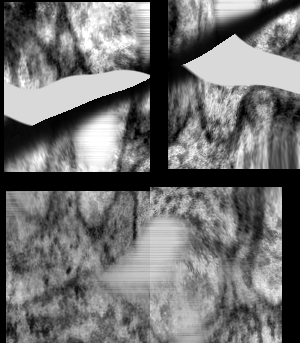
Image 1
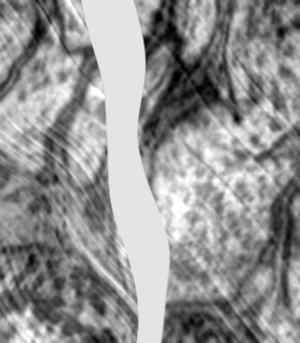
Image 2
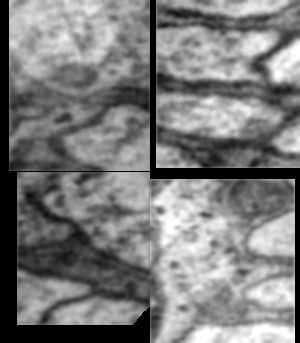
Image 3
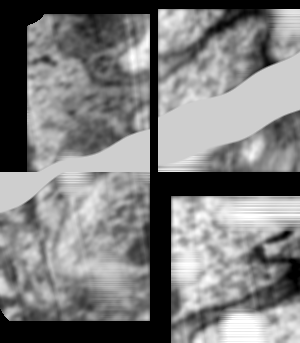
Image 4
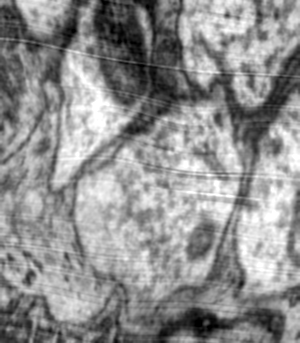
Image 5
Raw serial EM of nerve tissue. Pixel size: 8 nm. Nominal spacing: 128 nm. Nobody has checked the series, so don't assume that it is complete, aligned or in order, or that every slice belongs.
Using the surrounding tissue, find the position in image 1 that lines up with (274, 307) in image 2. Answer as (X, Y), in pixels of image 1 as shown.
(245, 290)

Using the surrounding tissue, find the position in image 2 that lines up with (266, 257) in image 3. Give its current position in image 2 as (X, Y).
(42, 154)

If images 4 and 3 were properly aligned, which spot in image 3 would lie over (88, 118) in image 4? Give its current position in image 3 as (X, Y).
(221, 270)

